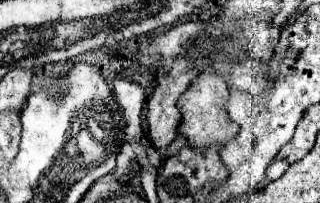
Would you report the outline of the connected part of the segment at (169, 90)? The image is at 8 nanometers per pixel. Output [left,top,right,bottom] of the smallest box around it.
[148,60,196,156]

